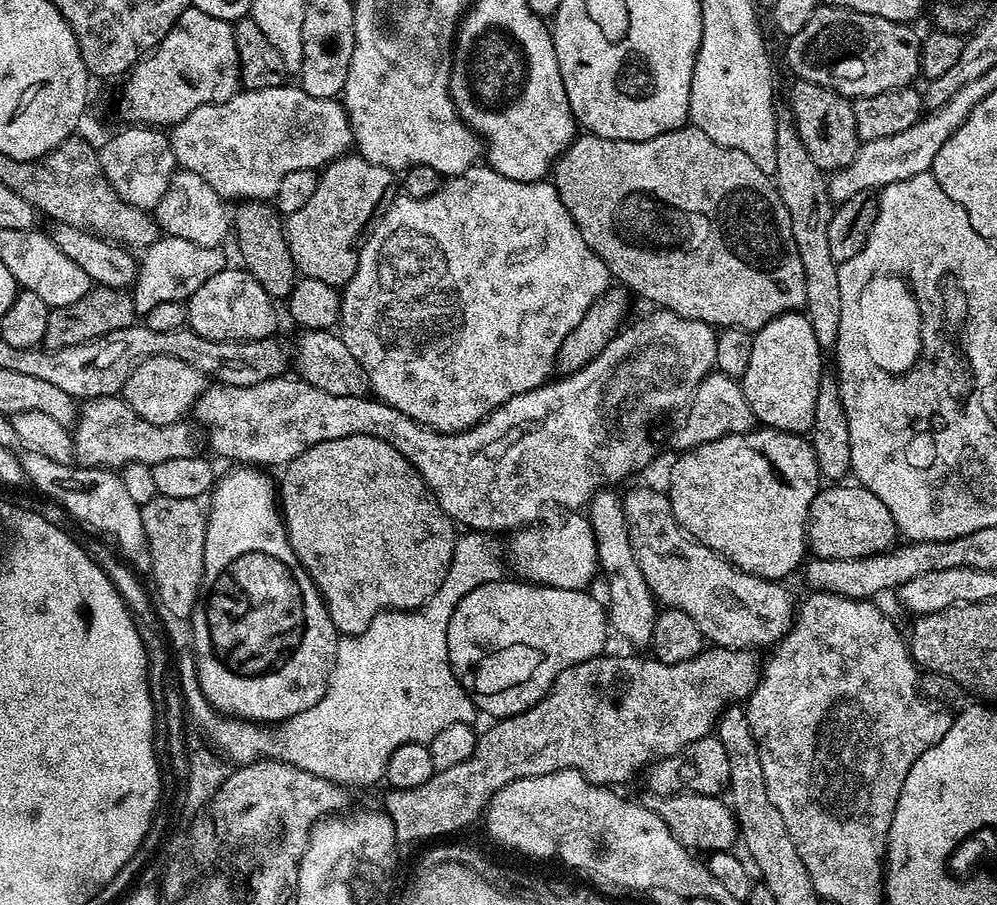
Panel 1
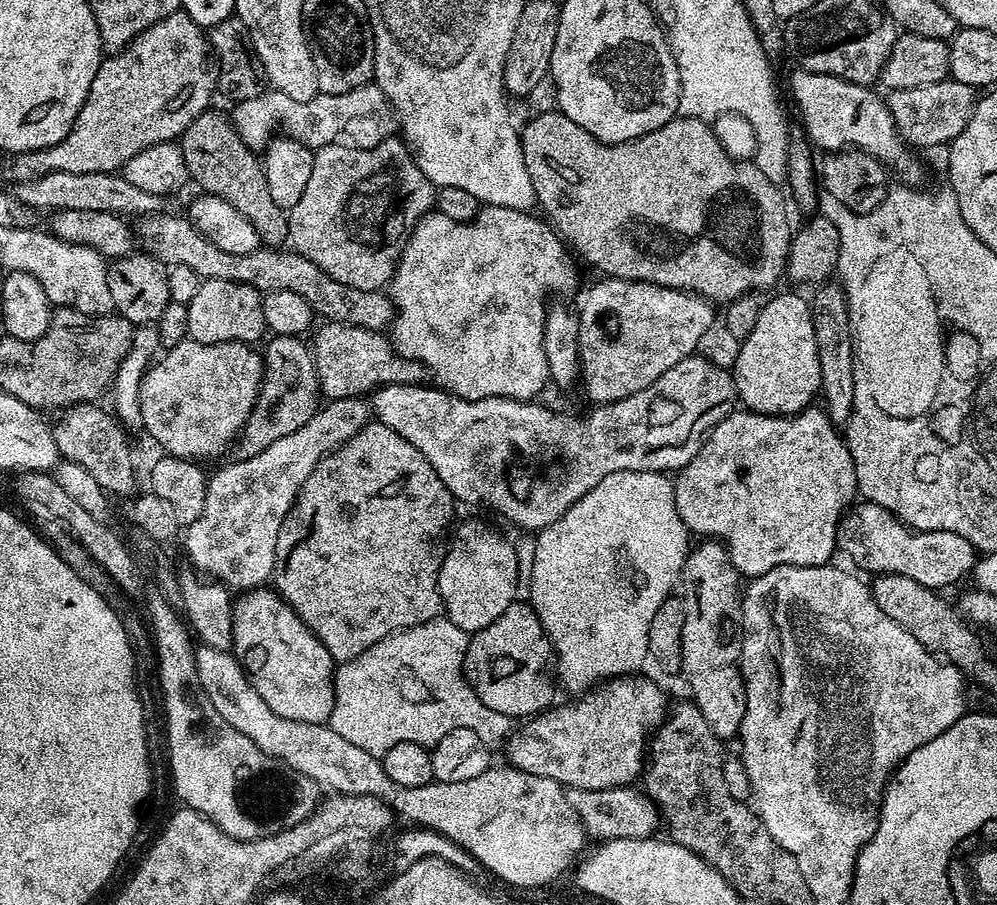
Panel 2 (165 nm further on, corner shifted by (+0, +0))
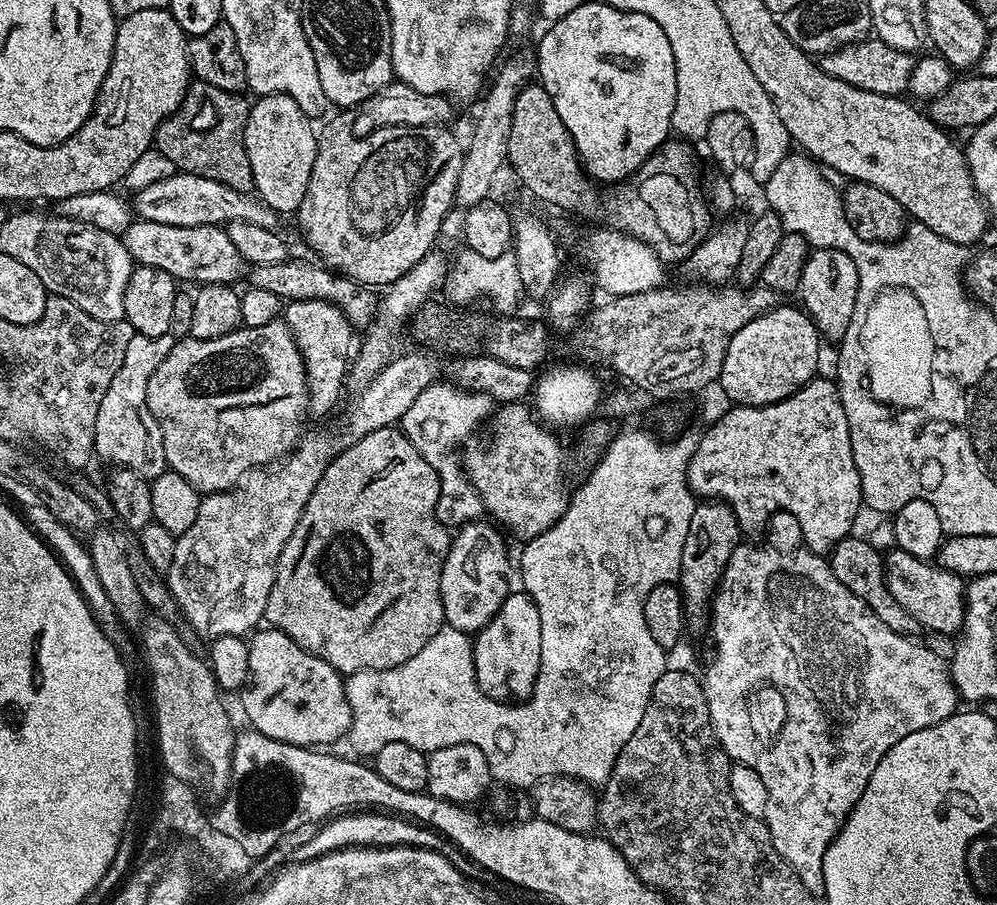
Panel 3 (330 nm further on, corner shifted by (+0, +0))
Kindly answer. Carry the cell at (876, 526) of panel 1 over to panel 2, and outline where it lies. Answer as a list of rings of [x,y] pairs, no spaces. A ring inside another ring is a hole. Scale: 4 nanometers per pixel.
[[[856,502],[845,512],[840,519],[836,531],[836,542],[841,553],[845,552],[860,568],[865,568],[871,574],[902,574],[906,578],[914,578],[922,586],[933,590],[945,590],[951,584],[956,584],[960,579],[967,577],[976,566],[978,550],[962,534],[950,534],[950,530],[930,530],[917,532],[907,524],[896,519],[892,513],[887,512],[882,506],[867,502]]]

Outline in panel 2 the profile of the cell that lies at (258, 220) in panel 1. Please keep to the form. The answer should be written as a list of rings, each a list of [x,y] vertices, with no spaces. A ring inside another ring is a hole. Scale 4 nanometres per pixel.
[[[215,110],[198,114],[190,126],[178,138],[186,170],[201,193],[222,198],[230,202],[238,214],[246,214],[258,230],[261,245],[279,249],[288,238],[288,212],[279,208],[266,187],[266,174],[261,157],[246,146],[243,138],[236,133],[231,119]]]

